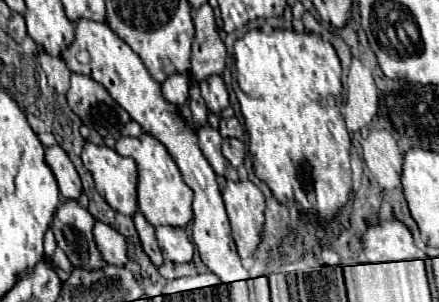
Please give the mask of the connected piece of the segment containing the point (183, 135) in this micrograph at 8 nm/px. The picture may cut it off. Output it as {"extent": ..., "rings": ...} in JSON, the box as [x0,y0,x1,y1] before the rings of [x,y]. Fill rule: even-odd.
{"extent":[62,19,248,283],"rings":[[[80,19],[76,23],[76,41],[62,53],[62,59],[74,73],[88,75],[102,83],[112,99],[124,107],[130,117],[142,125],[142,129],[150,135],[154,135],[158,141],[164,143],[172,159],[176,161],[186,185],[194,191],[194,223],[192,223],[192,241],[196,243],[202,263],[220,277],[222,283],[234,283],[240,279],[248,279],[248,271],[242,267],[242,261],[236,253],[236,243],[230,233],[230,223],[228,215],[222,203],[222,195],[216,183],[216,173],[204,159],[200,147],[198,147],[198,137],[196,131],[186,123],[182,117],[180,109],[172,103],[168,103],[162,95],[160,83],[148,73],[146,65],[142,59],[106,25],[106,23],[96,23],[88,19]],[[86,49],[90,53],[90,63],[80,63],[78,61],[78,51]]]}

